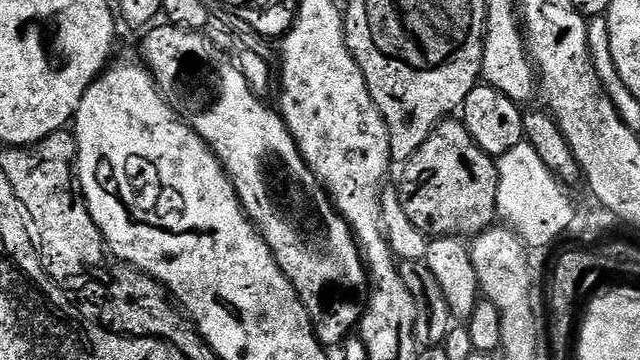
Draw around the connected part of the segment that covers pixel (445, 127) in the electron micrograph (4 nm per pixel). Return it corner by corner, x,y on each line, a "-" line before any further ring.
445,118
403,165
398,189
402,209
410,222
428,238
475,238
493,227
497,219
497,161
472,140
463,123

